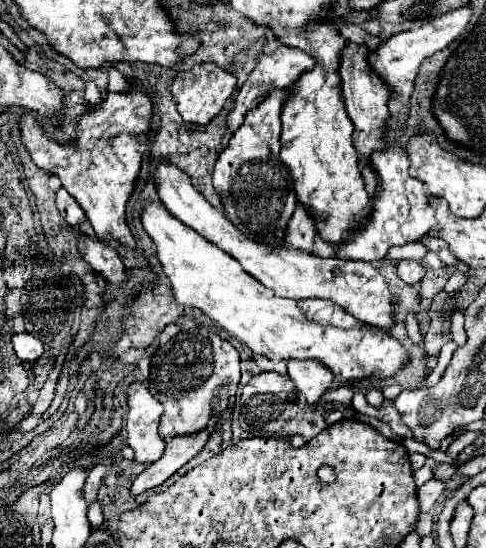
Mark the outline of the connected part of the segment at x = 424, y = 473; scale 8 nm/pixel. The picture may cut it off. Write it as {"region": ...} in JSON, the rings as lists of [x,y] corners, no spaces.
{"region":[[[428,457],[426,463],[424,463],[424,467],[420,467],[418,471],[414,471],[414,481],[416,481],[416,485],[420,487],[420,485],[424,485],[428,479],[434,479],[434,469],[436,469],[436,461]]]}

